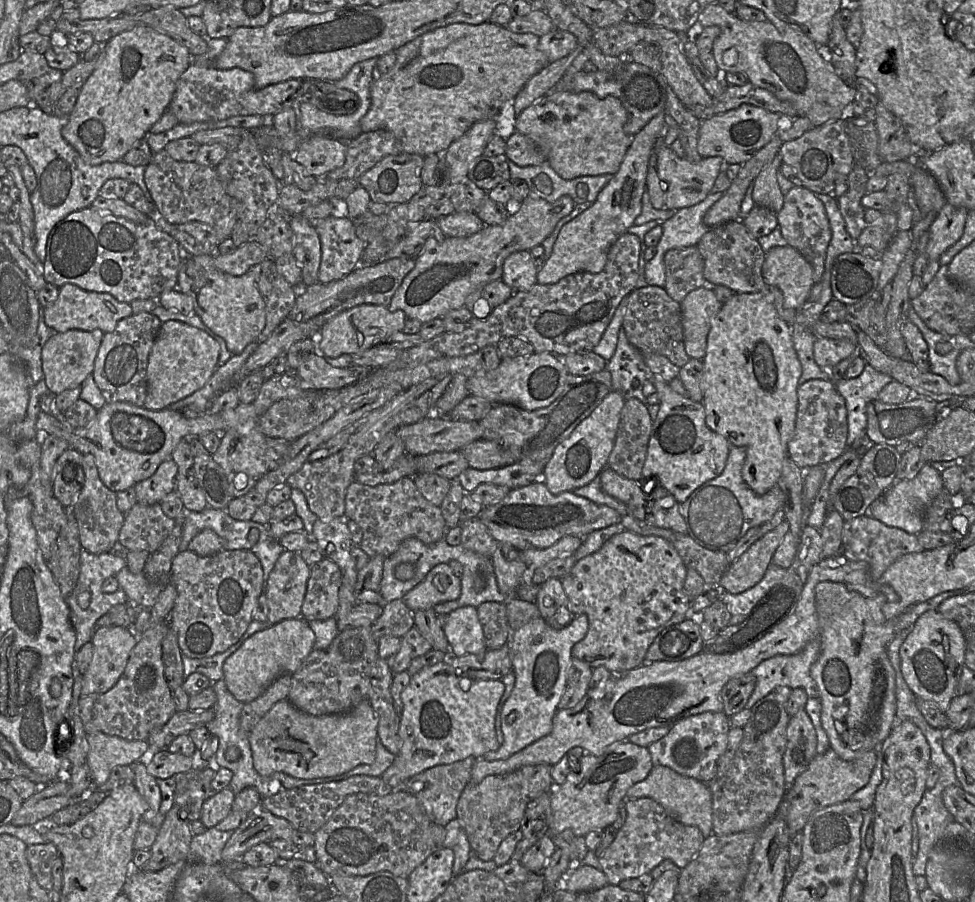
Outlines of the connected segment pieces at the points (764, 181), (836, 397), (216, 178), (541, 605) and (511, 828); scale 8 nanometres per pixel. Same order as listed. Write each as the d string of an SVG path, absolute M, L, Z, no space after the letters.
M776 155L754 180L753 200L757 206L778 213L783 207L784 194L777 181L776 173L783 164L780 155Z
M811 379L798 386L794 433L787 444L788 457L801 469L828 464L848 448L848 419L844 398L832 381Z
M165 149L153 155L144 173L145 184L155 205L155 213L171 224L197 221L210 225L218 241L230 238L237 222L238 203L227 193L231 179L231 166L223 159L216 167L203 166L195 161L174 160Z
M550 578L540 585L535 603L540 617L554 629L566 627L575 616L568 609L568 598L559 578Z
M537 764L524 766L504 775L490 775L478 784L467 784L456 806L456 819L462 824L474 855L482 861L494 859L501 842L521 827L528 803L543 793L551 793L553 766Z

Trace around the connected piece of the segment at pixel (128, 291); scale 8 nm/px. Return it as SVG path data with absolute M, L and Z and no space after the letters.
M87 207L70 213L50 232L42 275L47 283L58 288L65 284L74 284L83 290L109 293L120 302L131 303L138 299L158 299L164 291L177 288L183 259L184 254L179 243L158 228L153 217L149 217L144 224L136 224L124 217Z

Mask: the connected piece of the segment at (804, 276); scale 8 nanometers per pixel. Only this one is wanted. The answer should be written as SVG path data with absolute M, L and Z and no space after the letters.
M776 246L766 252L762 265L764 281L780 290L784 307L801 309L813 287L813 267L795 248Z

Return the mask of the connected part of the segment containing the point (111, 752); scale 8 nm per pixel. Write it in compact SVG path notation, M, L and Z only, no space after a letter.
M102 732L87 734L89 765L93 787L104 784L113 768L130 766L136 761L148 758L152 749L147 741L126 740Z

